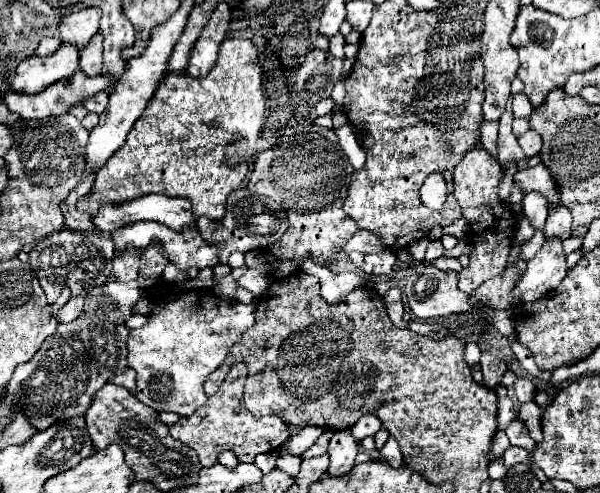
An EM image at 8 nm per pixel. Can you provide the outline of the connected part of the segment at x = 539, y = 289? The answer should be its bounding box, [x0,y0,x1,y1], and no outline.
[513,241,567,301]

